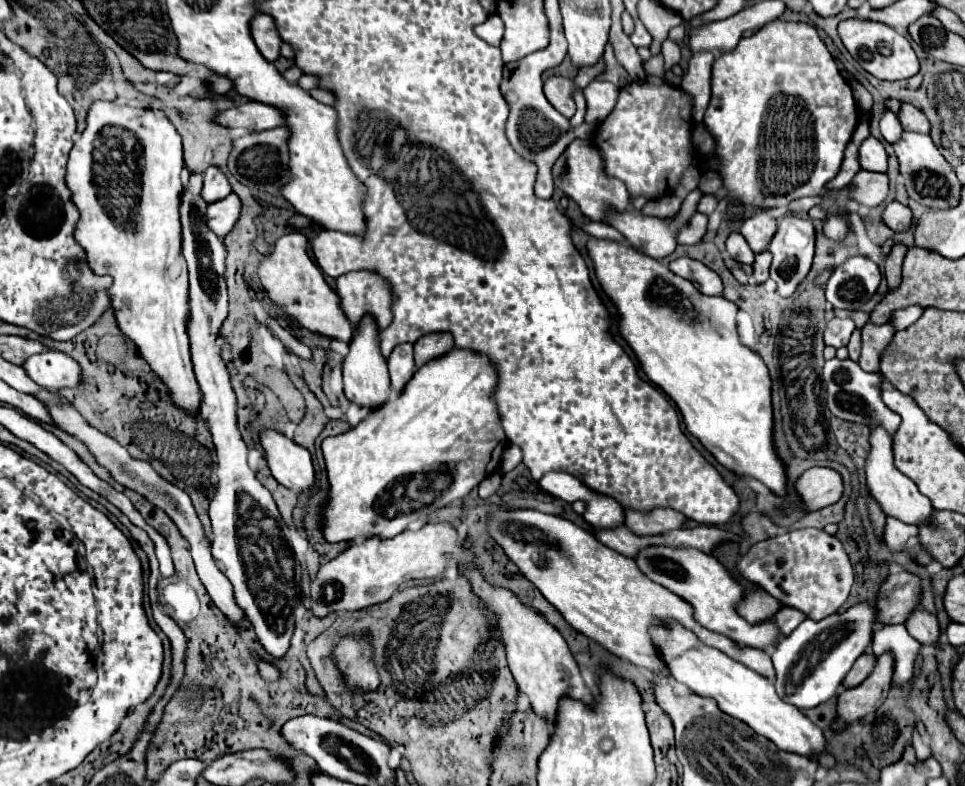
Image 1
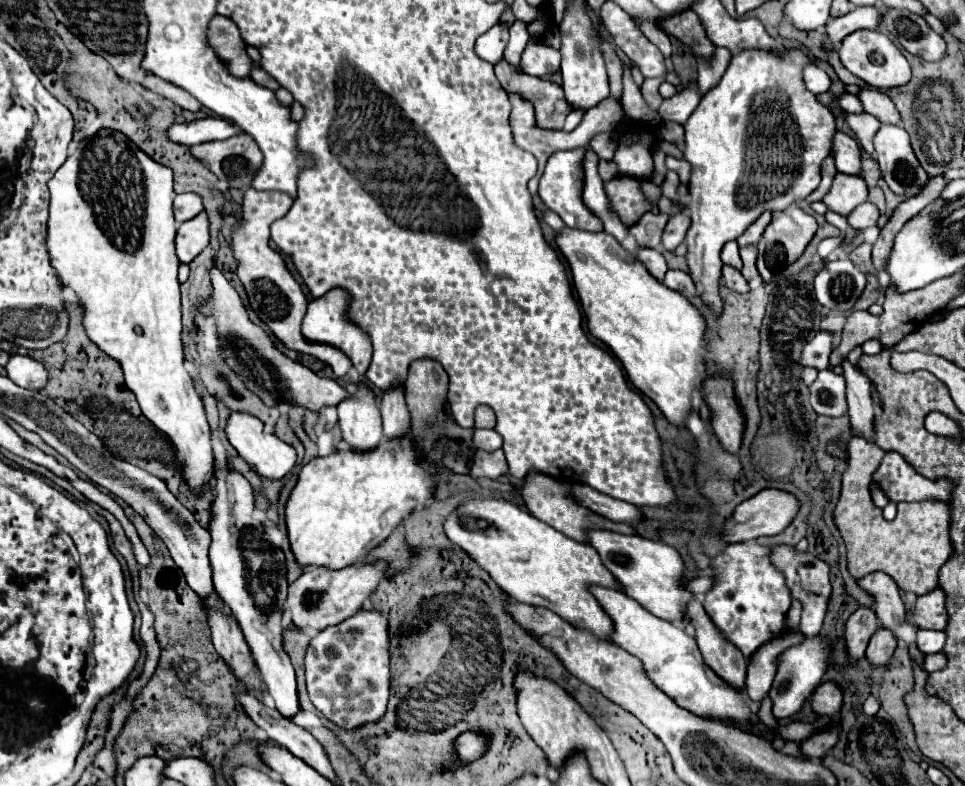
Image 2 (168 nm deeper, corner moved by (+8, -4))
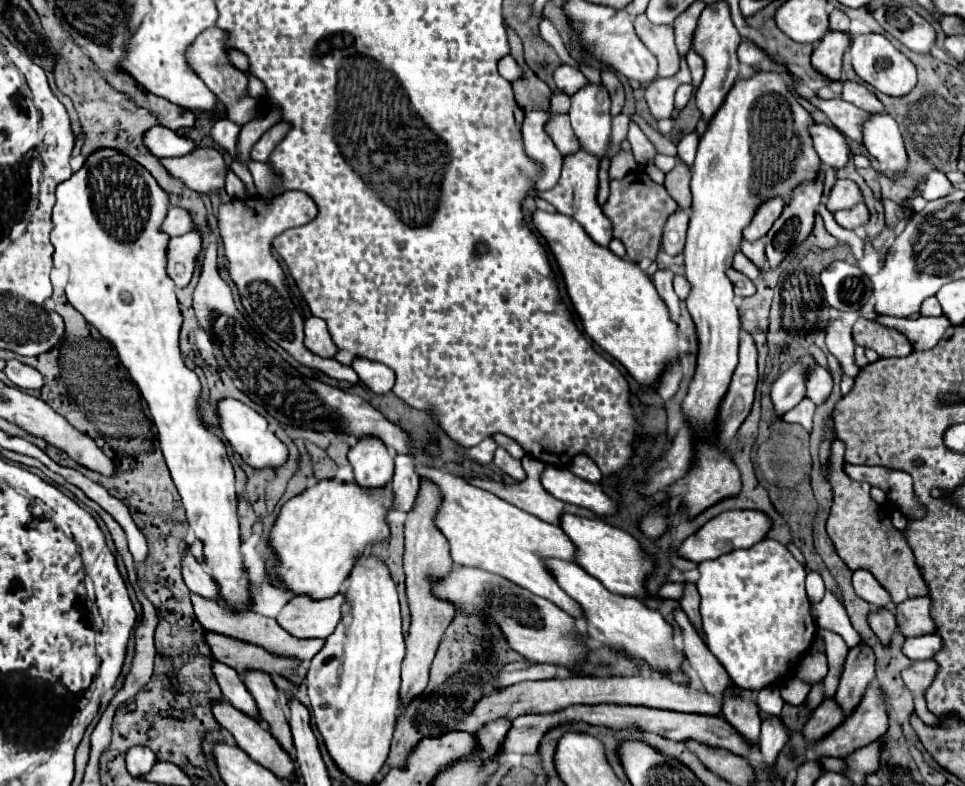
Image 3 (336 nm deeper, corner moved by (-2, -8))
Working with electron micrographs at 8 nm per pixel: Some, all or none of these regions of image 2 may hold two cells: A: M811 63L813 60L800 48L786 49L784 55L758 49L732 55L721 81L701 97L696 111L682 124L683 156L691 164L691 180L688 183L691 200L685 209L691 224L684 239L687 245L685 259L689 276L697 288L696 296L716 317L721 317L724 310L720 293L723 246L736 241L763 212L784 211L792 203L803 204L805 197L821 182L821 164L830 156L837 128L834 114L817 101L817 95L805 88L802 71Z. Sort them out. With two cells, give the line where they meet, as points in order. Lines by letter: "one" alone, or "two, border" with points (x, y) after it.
A: one

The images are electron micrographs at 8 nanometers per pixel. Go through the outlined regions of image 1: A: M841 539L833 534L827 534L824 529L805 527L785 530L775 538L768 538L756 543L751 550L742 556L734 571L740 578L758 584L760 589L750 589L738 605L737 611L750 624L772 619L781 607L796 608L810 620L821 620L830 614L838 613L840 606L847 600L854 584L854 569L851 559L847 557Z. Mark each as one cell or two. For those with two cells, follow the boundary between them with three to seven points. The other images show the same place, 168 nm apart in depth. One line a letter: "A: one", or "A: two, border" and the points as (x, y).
A: two, border (761, 588), (764, 588), (783, 605)

